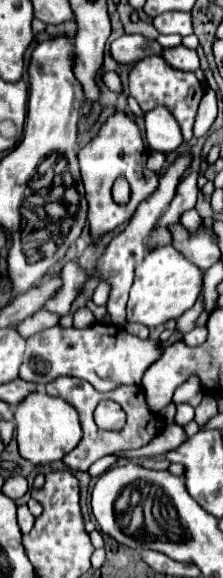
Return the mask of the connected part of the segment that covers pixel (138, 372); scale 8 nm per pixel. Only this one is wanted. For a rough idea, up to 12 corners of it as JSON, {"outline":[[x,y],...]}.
{"outline":[[114,324],[28,338],[20,378],[140,386],[154,340]]}

